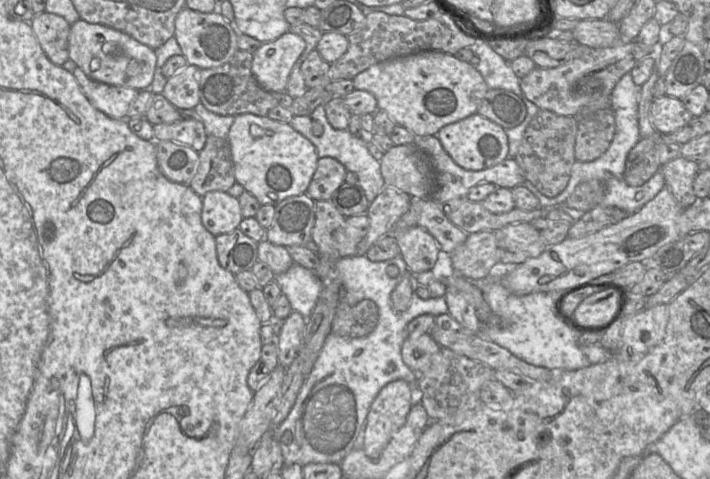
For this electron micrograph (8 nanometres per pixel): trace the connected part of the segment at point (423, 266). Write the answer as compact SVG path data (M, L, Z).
M415 225L401 233L396 233L395 238L400 255L412 274L432 270L440 248L426 229Z

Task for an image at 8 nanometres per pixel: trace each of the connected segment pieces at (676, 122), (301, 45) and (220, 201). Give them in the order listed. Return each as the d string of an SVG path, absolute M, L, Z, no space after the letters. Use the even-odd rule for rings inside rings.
M668 95L654 98L650 106L650 116L654 128L661 134L675 132L692 118L682 100Z
M292 32L263 43L254 52L252 73L260 86L270 92L286 93L294 64L306 48L305 40Z
M211 191L203 196L202 224L215 237L237 229L243 218L238 198L228 192Z

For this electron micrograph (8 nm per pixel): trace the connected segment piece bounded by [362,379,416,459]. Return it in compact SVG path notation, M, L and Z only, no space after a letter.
M402 379L388 383L379 391L362 429L362 449L369 458L377 459L380 456L392 436L405 423L415 402L416 391Z

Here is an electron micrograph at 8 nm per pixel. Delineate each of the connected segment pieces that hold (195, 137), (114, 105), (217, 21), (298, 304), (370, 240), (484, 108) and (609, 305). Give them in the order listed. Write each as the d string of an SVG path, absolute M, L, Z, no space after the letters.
M181 119L172 124L155 124L155 141L171 141L174 143L189 146L200 152L207 141L207 133L202 120Z
M78 66L73 75L86 98L95 108L111 118L127 119L127 112L138 96L138 90L95 81Z
M184 7L176 17L175 33L182 55L189 65L200 69L219 67L229 62L238 51L238 34L219 12L202 13Z
M293 263L285 272L275 275L282 293L288 298L292 311L309 318L324 283L312 270Z
M385 185L369 204L366 212L369 219L368 231L357 244L355 255L365 255L380 237L389 233L394 223L409 209L411 199L407 193Z
M489 88L478 106L477 114L506 130L519 125L525 119L527 109L523 100L513 92Z
M607 287L588 296L573 312L573 325L590 331L602 328L613 317L618 299L618 292Z

